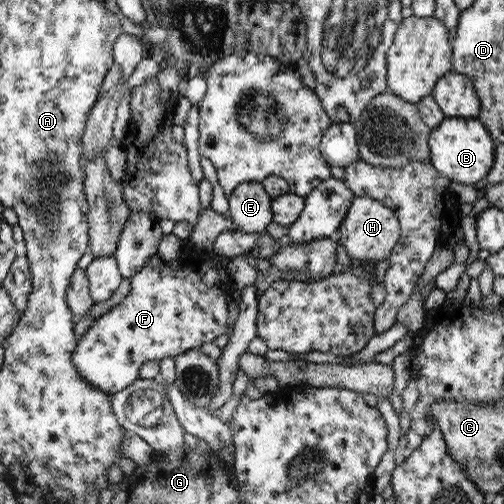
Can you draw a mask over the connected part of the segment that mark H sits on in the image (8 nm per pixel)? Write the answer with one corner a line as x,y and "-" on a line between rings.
357,197
337,232
339,244
344,246
352,259
362,262
377,262
388,258
396,242
400,239
400,224
396,214
381,201
368,197

